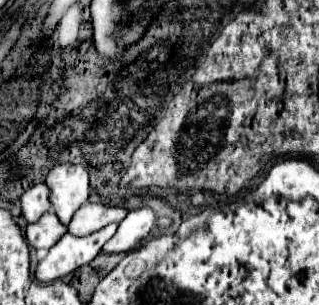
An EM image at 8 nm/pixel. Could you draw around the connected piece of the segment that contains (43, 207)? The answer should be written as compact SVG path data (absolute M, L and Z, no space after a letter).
M45 183L33 185L21 195L21 215L25 217L27 223L35 223L49 209L51 209L49 189Z

